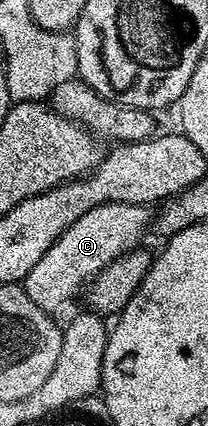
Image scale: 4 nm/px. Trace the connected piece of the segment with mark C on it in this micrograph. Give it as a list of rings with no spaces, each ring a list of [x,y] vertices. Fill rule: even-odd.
[[[103,204],[94,206],[78,222],[74,222],[53,242],[50,250],[38,258],[34,270],[24,277],[24,293],[43,312],[55,313],[55,308],[63,306],[67,300],[81,295],[82,289],[104,269],[125,252],[131,252],[141,243],[144,231],[150,228],[150,212],[142,204]],[[81,287],[81,288],[80,288]]]

